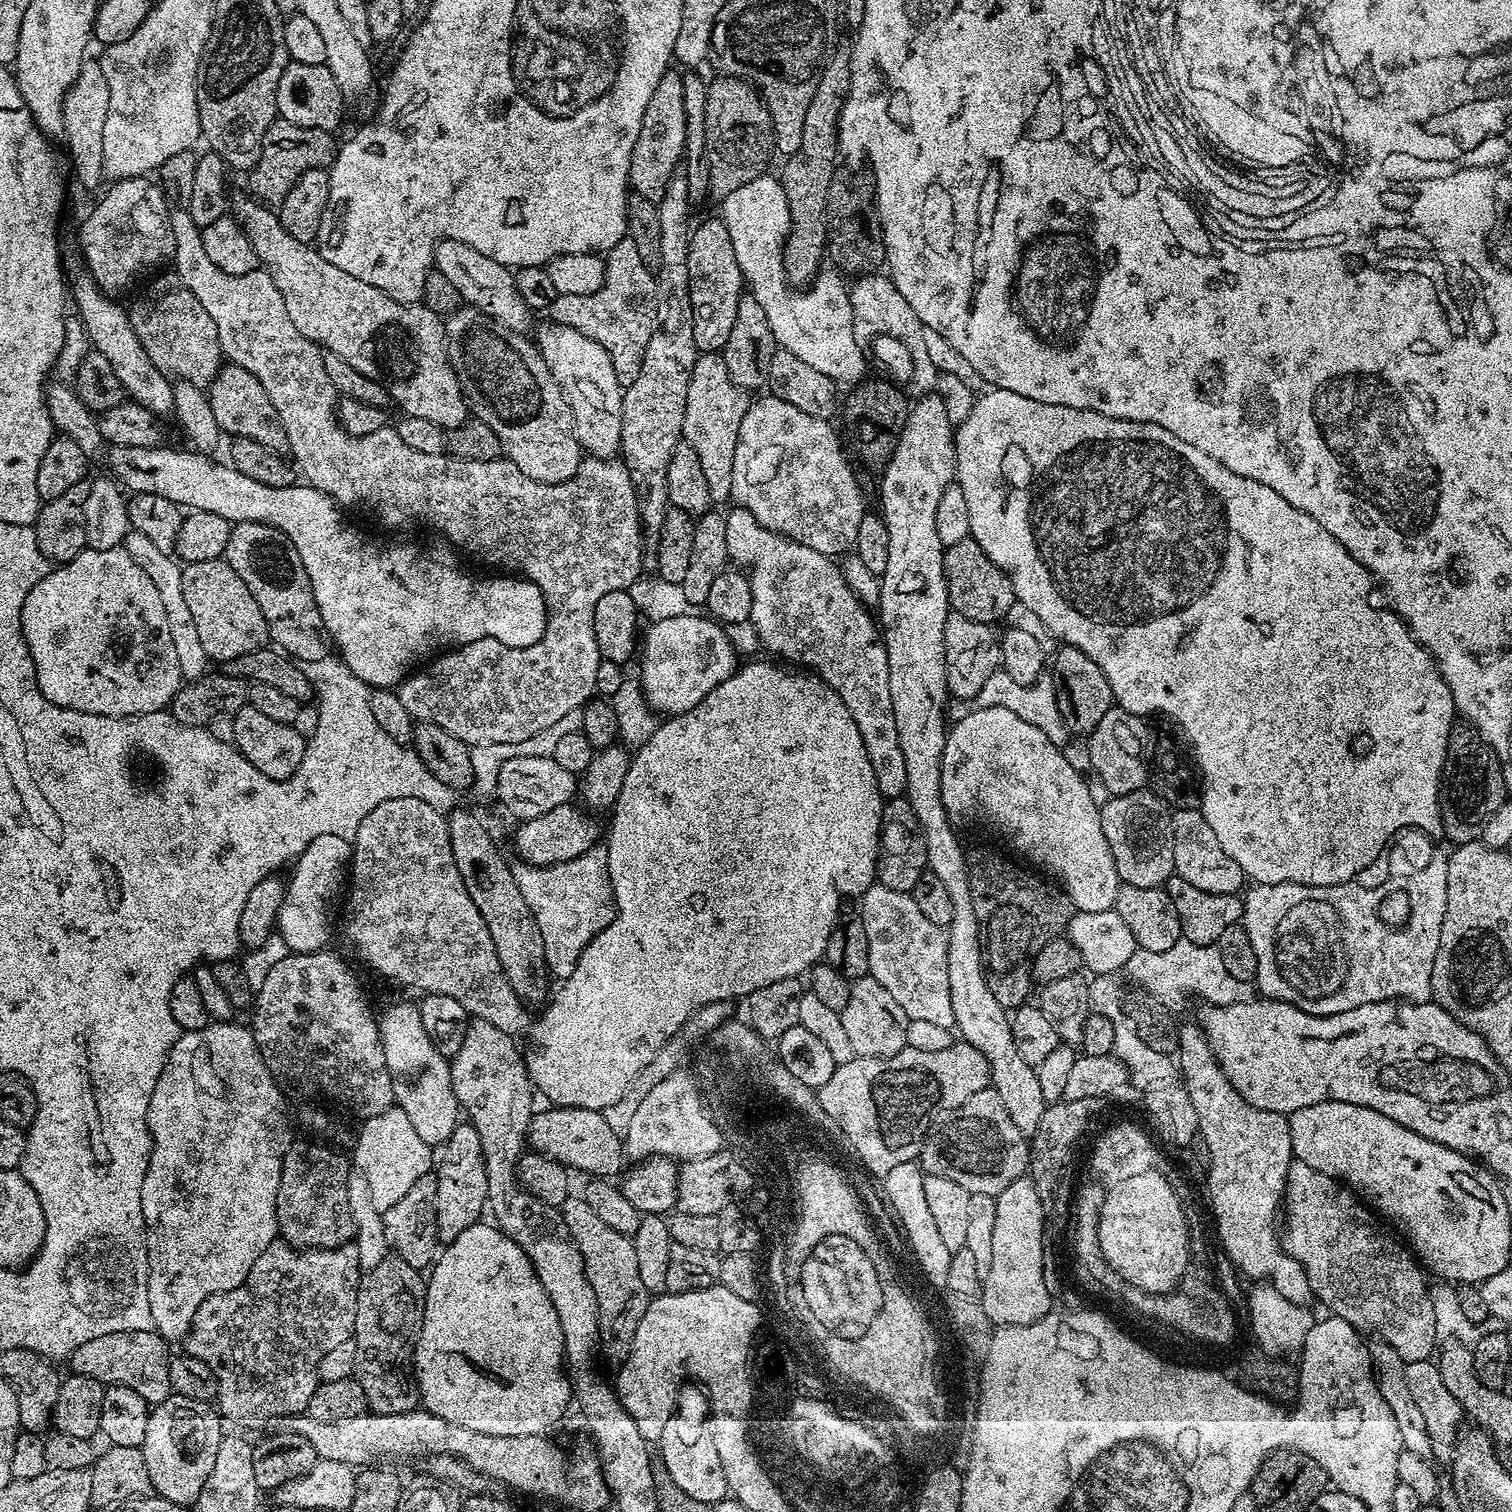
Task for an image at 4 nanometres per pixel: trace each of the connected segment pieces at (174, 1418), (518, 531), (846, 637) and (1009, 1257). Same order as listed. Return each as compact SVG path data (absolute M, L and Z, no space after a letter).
M175 1394L168 1396L149 1411L146 1442L139 1450L146 1458L146 1471L150 1473L152 1492L155 1495L185 1506L195 1505L197 1498L202 1494L202 1486L206 1486L206 1478L210 1478L210 1470L214 1470L214 1454L218 1454L218 1446L222 1439L220 1424L222 1425L221 1417L211 1403L182 1398Z
M187 210L173 211L169 215L168 221L172 227L170 260L171 263L176 263L175 279L183 284L186 290L190 290L190 294L194 294L194 298L198 298L198 302L202 302L206 314L210 314L210 319L218 330L221 353L231 363L250 370L250 374L254 374L254 378L258 378L258 382L262 382L262 390L266 390L266 394L270 394L270 402L274 402L274 410L278 410L278 418L286 430L291 459L294 461L299 475L311 487L320 492L325 492L331 500L336 501L345 509L352 508L355 504L361 504L362 507L369 508L388 528L412 528L415 524L425 524L426 527L441 532L445 536L441 537L453 549L459 550L461 553L464 551L466 555L473 556L480 564L489 564L492 567L489 569L507 570L509 573L519 574L523 579L534 582L538 586L538 590L542 590L544 601L548 607L548 621L542 638L538 642L534 642L534 646L511 648L494 638L478 638L478 642L463 644L460 648L454 648L437 655L427 666L413 671L400 681L395 691L398 698L402 698L402 706L406 706L406 710L410 710L413 721L434 722L434 726L442 726L442 730L450 730L450 734L454 734L454 738L466 742L469 746L517 744L518 742L526 742L526 738L534 738L534 734L542 734L542 730L546 730L546 726L554 726L554 722L559 722L561 718L570 713L570 710L583 709L584 705L593 699L596 692L598 666L602 659L598 650L598 638L594 638L594 606L598 606L598 601L605 594L610 594L614 590L631 589L634 581L641 579L643 572L640 571L644 568L646 532L640 522L640 511L638 510L638 498L634 490L634 482L630 478L624 463L616 458L584 458L581 459L574 478L570 478L561 484L547 484L546 482L534 482L534 478L526 478L526 474L522 474L522 470L518 470L518 466L514 466L514 462L507 458L499 460L457 460L456 457L447 454L443 456L421 454L420 451L406 446L406 442L402 442L402 438L398 438L395 427L392 426L386 426L382 430L374 430L374 434L352 436L341 426L338 419L338 393L330 382L330 374L324 368L324 352L319 344L315 344L310 338L298 334L294 322L290 322L290 314L286 314L286 302L282 302L282 294L278 294L278 286L274 286L270 274L263 270L257 270L250 274L238 274L237 276L222 274L222 270L218 270L218 266L214 266L214 262L210 262L210 258L206 258L206 250L202 250L202 242L200 241L201 228L192 221Z
M739 506L733 509L726 516L726 550L729 561L746 570L752 595L750 623L756 628L756 640L764 643L774 655L785 656L793 660L788 661L793 665L811 670L836 691L838 698L846 702L846 710L850 710L850 718L854 718L858 726L858 734L862 734L870 766L874 766L878 790L885 798L904 796L908 791L906 758L902 758L902 746L898 742L894 722L894 706L890 702L890 666L886 662L886 646L873 613L872 616L868 613L871 611L857 596L852 585L846 582L841 565L833 557L763 528L750 510Z
M1021 1178L1010 1182L1010 1186L1006 1186L1006 1190L998 1193L996 1198L996 1213L994 1214L994 1243L992 1250L992 1257L990 1257L990 1270L982 1278L982 1287L978 1293L980 1305L986 1310L986 1318L990 1318L993 1325L1007 1326L1010 1324L1033 1324L1034 1321L1040 1320L1043 1316L1047 1316L1049 1312L1053 1311L1054 1304L1052 1304L1052 1296L1048 1293L1050 1284L1044 1277L1044 1265L1046 1257L1044 1257L1044 1240L1046 1241L1046 1225L1044 1222L1044 1211L1042 1210L1042 1198L1040 1197L1040 1189L1037 1188L1036 1183L1031 1178Z

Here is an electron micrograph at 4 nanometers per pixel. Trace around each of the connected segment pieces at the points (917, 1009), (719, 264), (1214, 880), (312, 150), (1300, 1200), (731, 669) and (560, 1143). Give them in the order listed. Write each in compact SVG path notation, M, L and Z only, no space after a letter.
M873 882L859 897L858 914L866 926L866 946L870 950L868 971L902 1006L909 1020L934 1022L951 1029L955 1025L950 1006L950 974L946 970L948 937L918 910L911 892L899 892Z
M719 218L704 220L691 229L688 237L688 281L690 302L694 310L694 342L704 354L719 353L734 330L734 317L738 315L738 302L745 295L744 275L734 258L734 245L730 242L730 230Z
M1199 808L1175 809L1172 812L1172 829L1175 875L1186 878L1186 882L1190 882L1190 886L1198 886L1198 890L1210 890L1210 894L1237 894L1245 887L1246 877L1242 866L1238 866L1238 862L1234 862L1234 858L1222 850L1214 830L1210 830Z
M276 119L262 138L258 162L247 173L247 191L269 206L279 205L284 195L294 186L294 182L298 182L302 174L306 174L306 170L331 169L338 147L338 140L334 137L332 132L326 130L294 126L294 122Z
M1293 1159L1284 1187L1282 1208L1285 1213L1288 1211L1288 1221L1282 1224L1283 1246L1300 1263L1302 1270L1306 1270L1313 1297L1321 1300L1331 1315L1350 1322L1361 1333L1373 1332L1371 1335L1392 1346L1405 1364L1429 1359L1437 1351L1434 1308L1428 1292L1429 1281L1424 1281L1425 1269L1403 1243L1400 1245L1394 1237L1387 1236L1372 1221L1373 1213L1361 1197L1336 1177L1322 1174L1314 1170L1314 1166L1306 1166L1306 1162Z
M696 615L662 618L647 625L648 634L642 638L638 677L645 702L656 714L664 712L665 717L670 717L694 710L694 706L698 706L698 702L702 702L710 690L726 682L726 678L738 670L738 651L725 625L707 615Z
M552 1107L549 1112L533 1111L526 1141L531 1151L549 1156L569 1170L589 1172L587 1175L592 1178L616 1178L612 1176L619 1177L625 1171L624 1141L606 1122L601 1110Z

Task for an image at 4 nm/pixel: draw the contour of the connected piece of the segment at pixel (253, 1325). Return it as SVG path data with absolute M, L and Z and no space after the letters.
M274 1242L260 1254L258 1262L250 1270L250 1274L234 1290L225 1292L216 1292L198 1306L198 1314L194 1314L194 1322L190 1326L187 1336L182 1341L183 1351L187 1355L198 1358L214 1370L214 1378L218 1382L218 1412L225 1421L233 1420L236 1424L252 1424L255 1420L276 1420L286 1416L299 1416L307 1413L308 1403L314 1394L317 1384L321 1383L318 1374L318 1362L322 1362L325 1356L333 1346L338 1346L342 1342L353 1339L352 1331L354 1330L354 1310L358 1302L358 1286L362 1269L358 1262L358 1250L355 1243L349 1242L343 1244L341 1248L310 1248L300 1250L293 1248L291 1244L283 1242Z

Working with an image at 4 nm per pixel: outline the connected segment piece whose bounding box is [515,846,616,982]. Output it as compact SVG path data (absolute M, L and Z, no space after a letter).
M597 846L578 858L561 864L528 866L515 869L518 890L524 892L526 906L542 930L542 946L546 950L548 971L563 982L574 974L582 950L616 916L616 899L612 893L608 849Z

